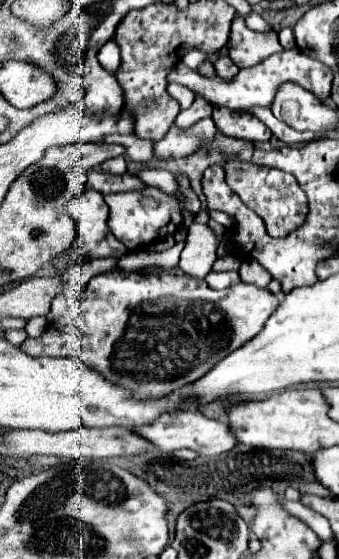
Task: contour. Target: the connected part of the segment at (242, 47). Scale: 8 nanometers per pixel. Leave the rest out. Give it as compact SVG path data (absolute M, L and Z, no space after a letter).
M236 16L234 24L232 24L232 34L228 40L228 56L234 60L236 66L248 68L248 66L262 62L270 54L284 50L278 40L268 40L268 36L274 36L274 32L262 34L262 36L256 36L256 34L260 34L260 32L250 30L246 26L246 22L240 16Z

